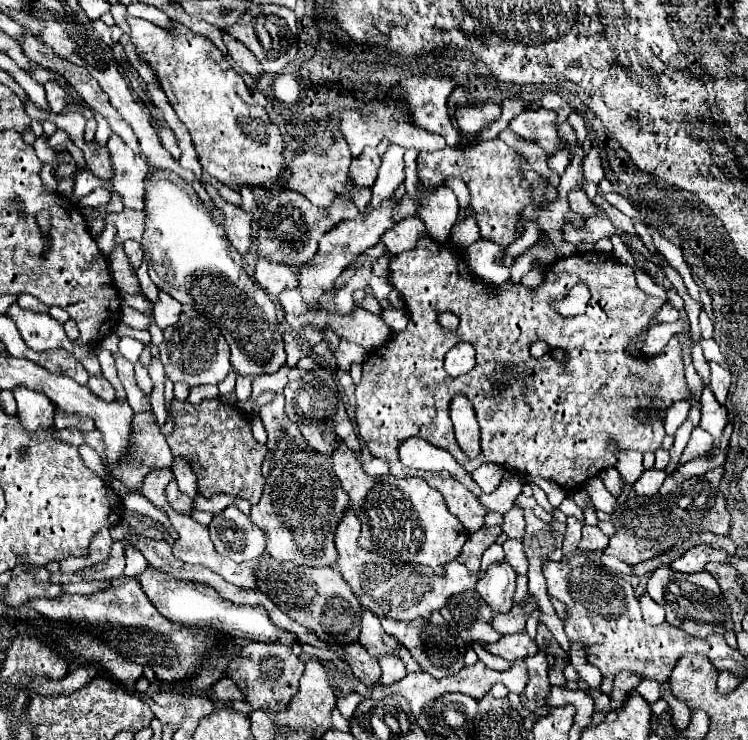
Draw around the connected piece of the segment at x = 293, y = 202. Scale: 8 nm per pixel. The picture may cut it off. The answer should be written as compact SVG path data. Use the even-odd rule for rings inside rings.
M280 190L270 198L262 212L262 218L258 220L258 258L288 266L300 266L316 254L318 240L324 236L324 232L328 232L342 220L356 218L356 214L360 214L360 210L354 206L350 194L340 196L340 200L336 200L336 204L330 204L328 208L320 208L294 190Z

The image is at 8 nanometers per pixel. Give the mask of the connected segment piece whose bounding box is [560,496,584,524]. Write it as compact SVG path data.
M566 496L566 498L564 498L564 502L560 504L560 512L562 512L562 514L566 514L566 516L574 516L576 520L580 520L580 522L584 524L584 514L582 514L582 510L574 504L574 500L572 500L570 496Z

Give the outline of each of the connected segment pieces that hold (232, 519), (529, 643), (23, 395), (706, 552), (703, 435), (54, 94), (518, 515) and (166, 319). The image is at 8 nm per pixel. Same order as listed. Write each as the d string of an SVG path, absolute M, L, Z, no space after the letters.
M236 506L214 514L208 530L216 550L236 562L254 560L264 552L264 532Z
M506 634L502 636L496 644L486 644L484 646L490 654L496 654L496 656L502 656L510 662L518 660L518 658L526 658L526 656L532 656L538 652L538 646L536 642L526 634Z
M20 386L14 390L14 398L18 402L18 418L28 432L52 426L54 404L48 400L48 396Z
M694 546L676 558L670 566L678 572L700 572L708 562L728 562L732 556L726 550L716 550L712 546Z
M698 426L698 428L694 428L694 432L690 436L690 442L682 454L682 462L688 462L698 456L706 456L710 450L712 450L712 436Z
M46 82L44 84L44 90L46 90L46 98L48 98L48 106L54 114L60 114L60 110L64 108L64 90L56 84L56 82Z
M512 506L512 510L504 514L502 532L504 532L508 538L520 538L520 524L524 524L522 510L516 508L516 506Z
M160 292L160 298L158 298L158 302L154 304L152 316L154 316L154 322L156 322L162 330L166 330L168 326L176 324L178 316L180 316L180 310L182 310L182 304L180 304L178 300L174 300L172 296L168 296L166 292Z

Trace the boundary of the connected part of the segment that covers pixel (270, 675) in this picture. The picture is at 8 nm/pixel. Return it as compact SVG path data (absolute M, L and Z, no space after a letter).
M250 642L244 646L240 656L236 656L226 672L246 694L246 702L252 706L252 710L264 710L268 714L276 714L284 710L290 702L290 698L298 692L300 676L304 674L304 662L292 654L292 650L280 642L274 644L262 644L262 642Z

